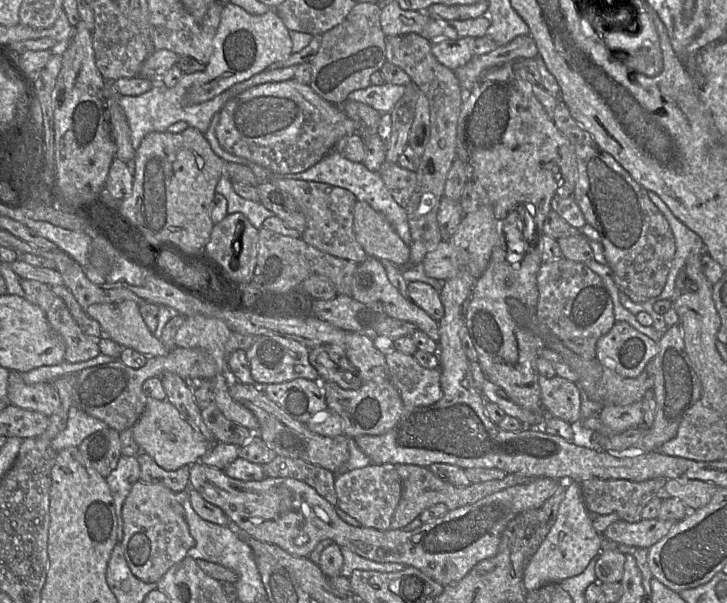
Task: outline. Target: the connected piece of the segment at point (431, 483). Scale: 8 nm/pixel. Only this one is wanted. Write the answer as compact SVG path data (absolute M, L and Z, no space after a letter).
M407 464L396 465L396 469L402 482L402 495L391 520L390 529L392 530L402 529L415 518L418 518L425 509L434 505L444 504L449 510L454 510L473 504L480 499L503 489L525 484L532 479L526 477L526 475L514 473L507 474L501 480L490 480L482 483L471 483L467 487L456 487L439 479L428 467Z

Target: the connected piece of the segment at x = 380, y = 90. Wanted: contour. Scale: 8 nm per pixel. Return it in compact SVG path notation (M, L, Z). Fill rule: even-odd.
M384 83L383 85L370 85L367 88L351 92L347 99L367 104L377 111L390 113L396 102L406 90L404 85Z

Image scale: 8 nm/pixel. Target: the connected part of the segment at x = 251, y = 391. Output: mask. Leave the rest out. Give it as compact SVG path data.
M232 381L229 386L230 396L253 412L259 421L257 434L277 455L301 459L313 465L323 467L332 473L337 472L350 457L345 435L336 437L321 436L310 431L304 423L294 420L276 403L270 400L261 387L256 384L242 384Z

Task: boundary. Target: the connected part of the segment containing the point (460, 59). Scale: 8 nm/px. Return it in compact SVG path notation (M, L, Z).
M463 37L457 40L438 39L431 41L432 53L437 60L451 70L465 65L473 56L473 37Z

